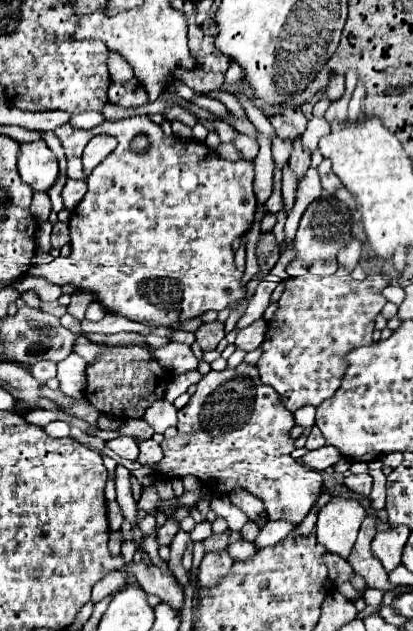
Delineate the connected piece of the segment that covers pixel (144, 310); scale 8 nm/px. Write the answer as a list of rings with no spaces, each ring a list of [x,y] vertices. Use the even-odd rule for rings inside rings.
[[[133,115],[113,123],[105,121],[93,129],[73,129],[63,125],[55,129],[55,135],[65,149],[67,175],[71,179],[83,179],[87,183],[87,195],[73,209],[69,219],[71,253],[67,257],[57,257],[47,265],[33,265],[29,269],[31,277],[43,277],[61,287],[71,285],[75,289],[89,291],[107,313],[121,315],[143,325],[171,325],[187,321],[201,317],[211,309],[221,311],[227,305],[237,305],[245,297],[245,287],[241,287],[243,273],[235,269],[231,245],[247,233],[257,211],[251,161],[225,161],[205,143],[165,137],[161,127],[153,123],[149,115]],[[101,133],[113,135],[119,143],[91,173],[85,173],[81,163],[83,145]],[[137,133],[145,133],[149,137],[149,151],[129,151],[129,141]]]

